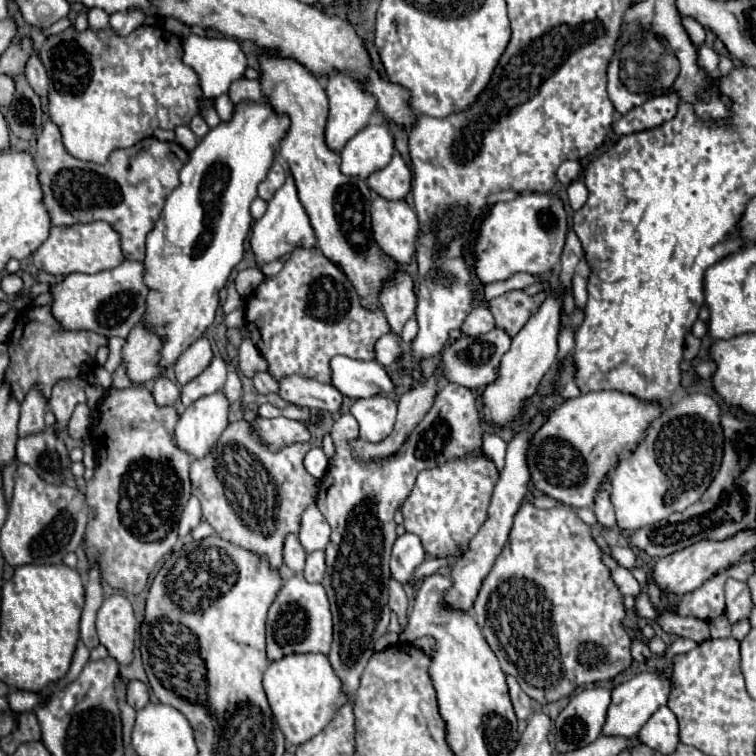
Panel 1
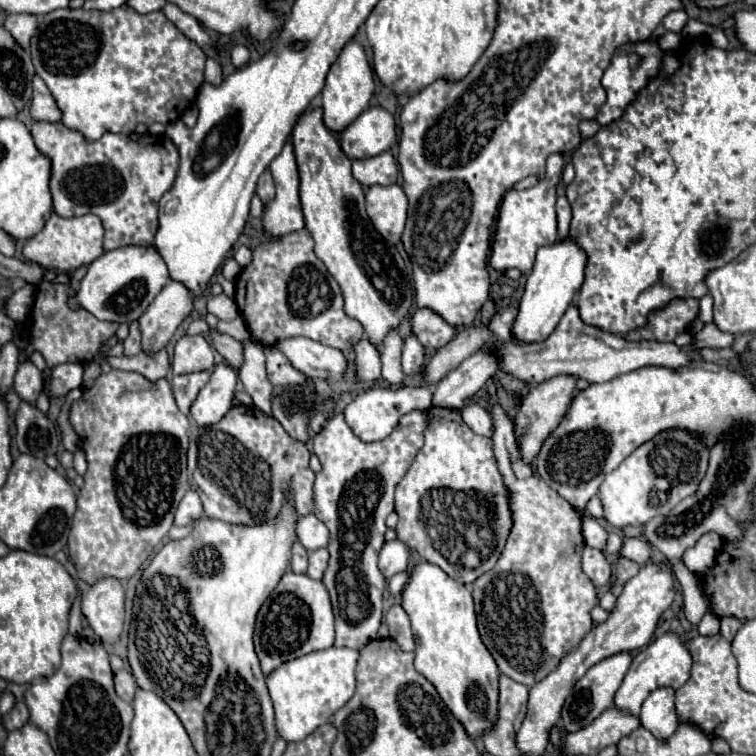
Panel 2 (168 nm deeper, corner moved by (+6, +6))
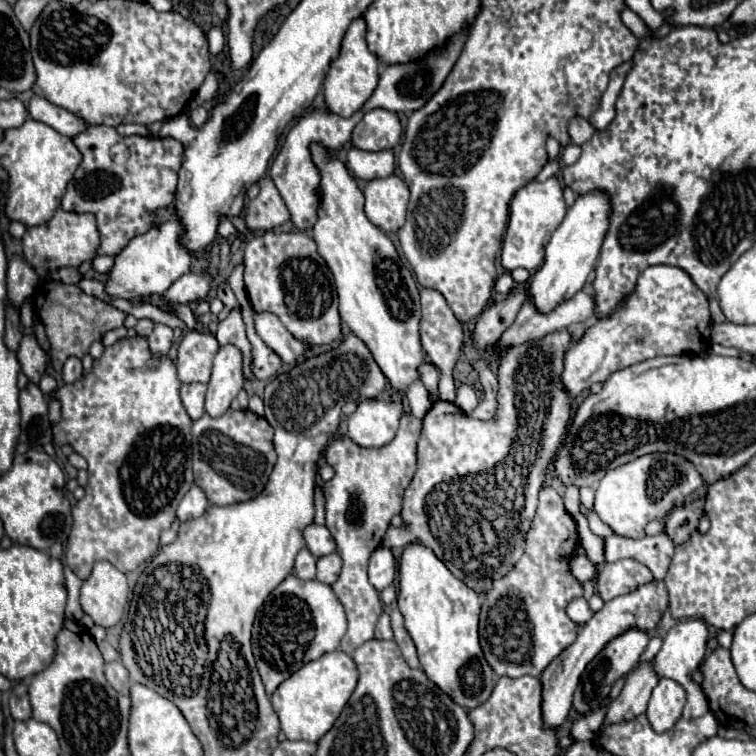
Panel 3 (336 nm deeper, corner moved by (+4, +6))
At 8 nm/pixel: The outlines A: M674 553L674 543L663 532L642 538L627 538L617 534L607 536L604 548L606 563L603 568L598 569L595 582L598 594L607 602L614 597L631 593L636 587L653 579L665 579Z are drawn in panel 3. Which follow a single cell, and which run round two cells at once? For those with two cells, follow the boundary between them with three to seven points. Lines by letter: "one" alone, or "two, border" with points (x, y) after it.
A: two, border (606, 562), (620, 558), (633, 558), (643, 564), (650, 571), (653, 578)

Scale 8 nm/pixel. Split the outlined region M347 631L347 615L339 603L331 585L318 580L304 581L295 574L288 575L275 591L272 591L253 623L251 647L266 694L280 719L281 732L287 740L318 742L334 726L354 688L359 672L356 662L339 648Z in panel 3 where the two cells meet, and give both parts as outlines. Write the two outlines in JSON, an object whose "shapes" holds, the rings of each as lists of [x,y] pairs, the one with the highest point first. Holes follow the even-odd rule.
{"shapes":[[[[295,574],[288,575],[264,601],[256,615],[251,633],[252,652],[259,675],[264,682],[266,694],[271,696],[282,681],[290,678],[290,675],[293,675],[294,671],[298,671],[305,663],[310,663],[329,651],[339,649],[346,631],[347,615],[331,585],[325,585],[318,580],[304,581]]],[[[341,649],[329,651],[294,671],[290,678],[278,685],[271,695],[271,703],[280,719],[281,732],[287,740],[318,742],[334,726],[350,699],[359,679],[356,662]]]]}

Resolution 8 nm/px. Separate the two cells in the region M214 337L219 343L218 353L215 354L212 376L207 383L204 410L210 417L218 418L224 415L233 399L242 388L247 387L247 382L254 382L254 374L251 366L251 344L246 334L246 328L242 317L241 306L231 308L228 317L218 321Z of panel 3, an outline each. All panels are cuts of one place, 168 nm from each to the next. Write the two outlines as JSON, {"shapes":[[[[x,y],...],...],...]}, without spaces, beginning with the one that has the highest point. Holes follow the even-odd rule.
{"shapes":[[[[241,306],[231,308],[228,317],[218,321],[214,337],[219,347],[235,345],[242,355],[243,374],[246,382],[254,382],[254,374],[251,366],[251,344],[246,334],[246,328],[242,317]]],[[[235,345],[219,347],[215,354],[212,376],[207,383],[204,410],[210,417],[224,415],[242,388],[247,387],[243,359]]]]}

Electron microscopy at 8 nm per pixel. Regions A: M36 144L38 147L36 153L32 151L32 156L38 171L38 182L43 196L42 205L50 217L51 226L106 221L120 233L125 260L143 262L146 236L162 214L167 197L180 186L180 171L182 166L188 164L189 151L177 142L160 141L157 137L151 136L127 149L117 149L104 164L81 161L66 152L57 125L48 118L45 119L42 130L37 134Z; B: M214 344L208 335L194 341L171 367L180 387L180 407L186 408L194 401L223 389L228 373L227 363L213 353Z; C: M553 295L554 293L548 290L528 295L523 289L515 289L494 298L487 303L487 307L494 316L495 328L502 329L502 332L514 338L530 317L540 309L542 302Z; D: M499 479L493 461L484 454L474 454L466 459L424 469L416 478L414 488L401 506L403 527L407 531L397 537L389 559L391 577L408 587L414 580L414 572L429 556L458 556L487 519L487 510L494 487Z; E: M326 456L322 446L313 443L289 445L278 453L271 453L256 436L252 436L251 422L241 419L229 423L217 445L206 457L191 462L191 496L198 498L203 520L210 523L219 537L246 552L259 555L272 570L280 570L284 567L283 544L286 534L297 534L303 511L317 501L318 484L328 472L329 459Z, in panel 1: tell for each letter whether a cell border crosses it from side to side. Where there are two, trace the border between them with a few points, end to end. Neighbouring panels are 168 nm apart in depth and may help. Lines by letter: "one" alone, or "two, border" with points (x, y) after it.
A: one
B: two, border (214, 354), (207, 365), (196, 376), (180, 387)
C: one
D: two, border (407, 532), (413, 532), (421, 540), (421, 545), (428, 556)
E: two, border (313, 444), (305, 452), (302, 463), (319, 481)

